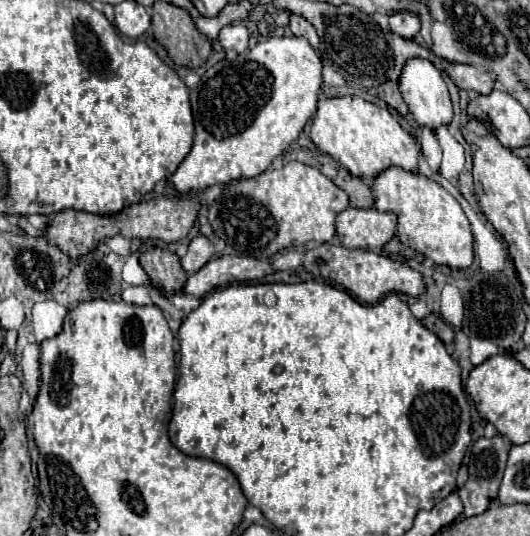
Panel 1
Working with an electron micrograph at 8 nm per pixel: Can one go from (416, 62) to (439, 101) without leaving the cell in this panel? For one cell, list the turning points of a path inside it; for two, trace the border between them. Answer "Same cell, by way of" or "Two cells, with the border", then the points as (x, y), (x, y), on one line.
Same cell, by way of (434, 81)

